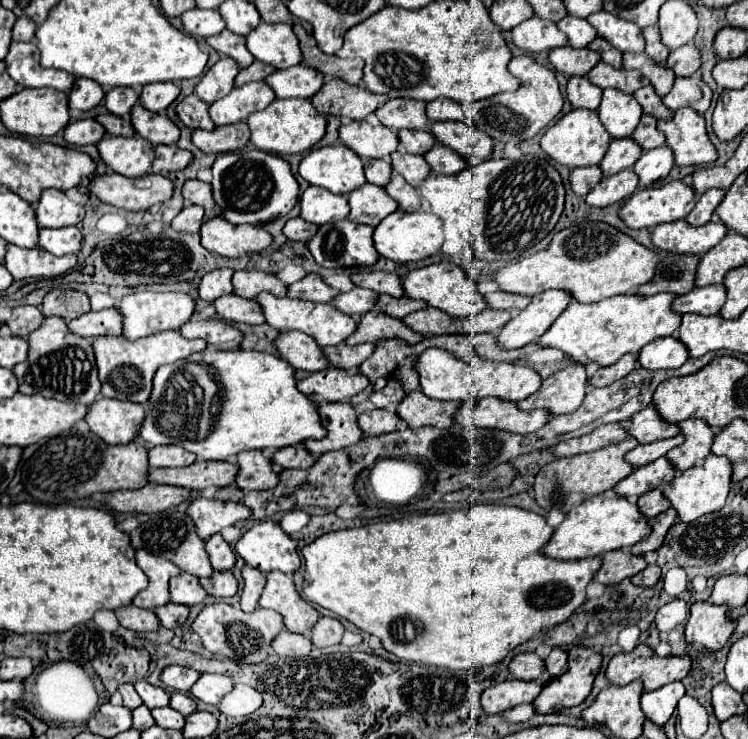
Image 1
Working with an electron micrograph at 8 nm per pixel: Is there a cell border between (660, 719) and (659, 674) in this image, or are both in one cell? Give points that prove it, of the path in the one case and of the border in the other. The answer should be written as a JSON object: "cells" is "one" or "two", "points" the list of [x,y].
{"cells":"two","points":[[644,692],[653,692],[655,691],[655,689],[659,689],[659,687],[664,687],[665,685],[667,685],[667,683],[682,681]]}

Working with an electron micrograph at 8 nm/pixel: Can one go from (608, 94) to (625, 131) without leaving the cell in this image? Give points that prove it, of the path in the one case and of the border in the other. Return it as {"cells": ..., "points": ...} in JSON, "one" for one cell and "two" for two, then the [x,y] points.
{"cells":"one","points":[[620,128]]}

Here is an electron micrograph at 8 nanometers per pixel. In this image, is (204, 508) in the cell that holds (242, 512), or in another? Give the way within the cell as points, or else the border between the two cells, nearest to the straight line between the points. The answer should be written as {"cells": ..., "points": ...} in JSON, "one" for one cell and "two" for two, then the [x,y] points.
{"cells":"one","points":[[211,510]]}

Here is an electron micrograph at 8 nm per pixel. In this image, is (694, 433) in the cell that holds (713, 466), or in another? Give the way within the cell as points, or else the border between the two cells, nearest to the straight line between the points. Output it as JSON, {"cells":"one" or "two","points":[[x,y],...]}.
{"cells":"two","points":[[678,472],[686,471],[687,469],[694,467],[695,465],[701,464],[710,454],[712,454]]}

